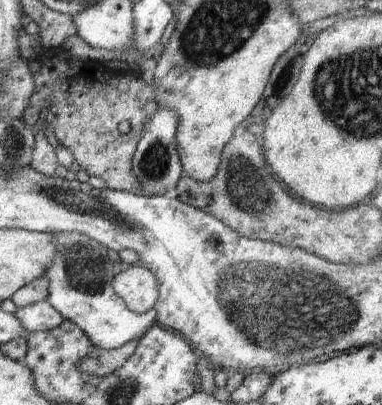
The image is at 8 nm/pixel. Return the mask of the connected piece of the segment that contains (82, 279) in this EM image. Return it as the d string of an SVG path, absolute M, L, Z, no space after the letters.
M53 231L56 253L46 268L45 277L49 282L46 300L55 307L64 319L74 322L86 335L95 347L100 349L118 349L129 341L139 340L146 330L157 324L157 311L153 308L145 314L137 314L128 309L126 302L114 291L111 280L117 273L113 261L107 257L107 247L96 240L78 232Z

